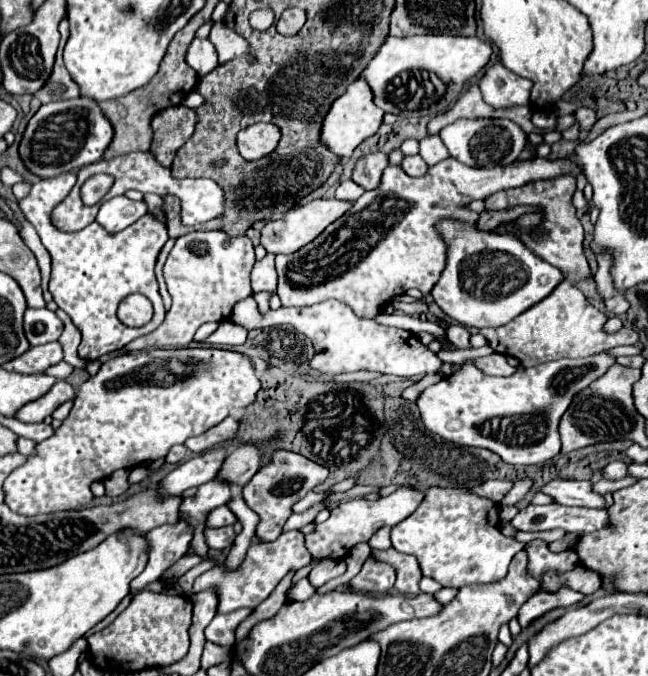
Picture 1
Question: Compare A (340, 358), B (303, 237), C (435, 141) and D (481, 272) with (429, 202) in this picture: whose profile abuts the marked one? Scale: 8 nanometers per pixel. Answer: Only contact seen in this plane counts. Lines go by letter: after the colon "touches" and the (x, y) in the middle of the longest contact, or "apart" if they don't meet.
A: touches (332, 299)
B: touches (315, 236)
C: touches (439, 162)
D: touches (446, 244)

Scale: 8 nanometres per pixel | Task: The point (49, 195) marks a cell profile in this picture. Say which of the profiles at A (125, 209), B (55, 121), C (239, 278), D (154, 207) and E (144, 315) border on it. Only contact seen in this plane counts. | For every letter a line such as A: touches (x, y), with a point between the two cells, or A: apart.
A: touches (119, 230)
B: touches (58, 175)
C: touches (149, 332)
D: touches (156, 218)
E: touches (127, 324)

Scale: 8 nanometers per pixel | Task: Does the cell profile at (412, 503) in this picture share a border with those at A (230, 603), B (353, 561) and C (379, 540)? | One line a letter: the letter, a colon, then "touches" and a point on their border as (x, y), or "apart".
A: touches (306, 547)
B: touches (352, 548)
C: touches (378, 530)

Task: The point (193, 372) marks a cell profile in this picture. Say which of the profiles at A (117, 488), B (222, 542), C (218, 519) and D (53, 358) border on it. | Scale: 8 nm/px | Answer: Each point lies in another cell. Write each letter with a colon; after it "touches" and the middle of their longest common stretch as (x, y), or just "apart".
A: touches (114, 471)
B: apart
C: apart
D: apart

